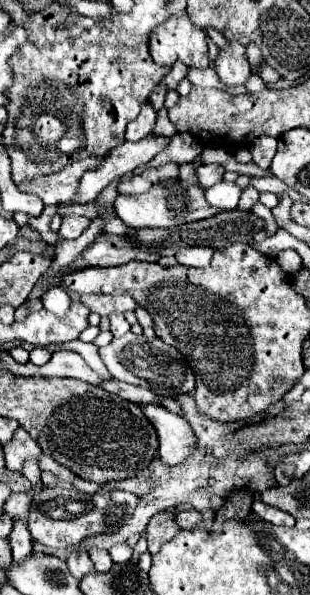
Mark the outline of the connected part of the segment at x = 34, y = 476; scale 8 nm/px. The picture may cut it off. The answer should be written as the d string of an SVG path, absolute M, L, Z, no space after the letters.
M27 461L27 465L25 465L25 469L21 469L21 473L33 483L33 485L39 485L41 483L41 469L37 467L37 461Z

